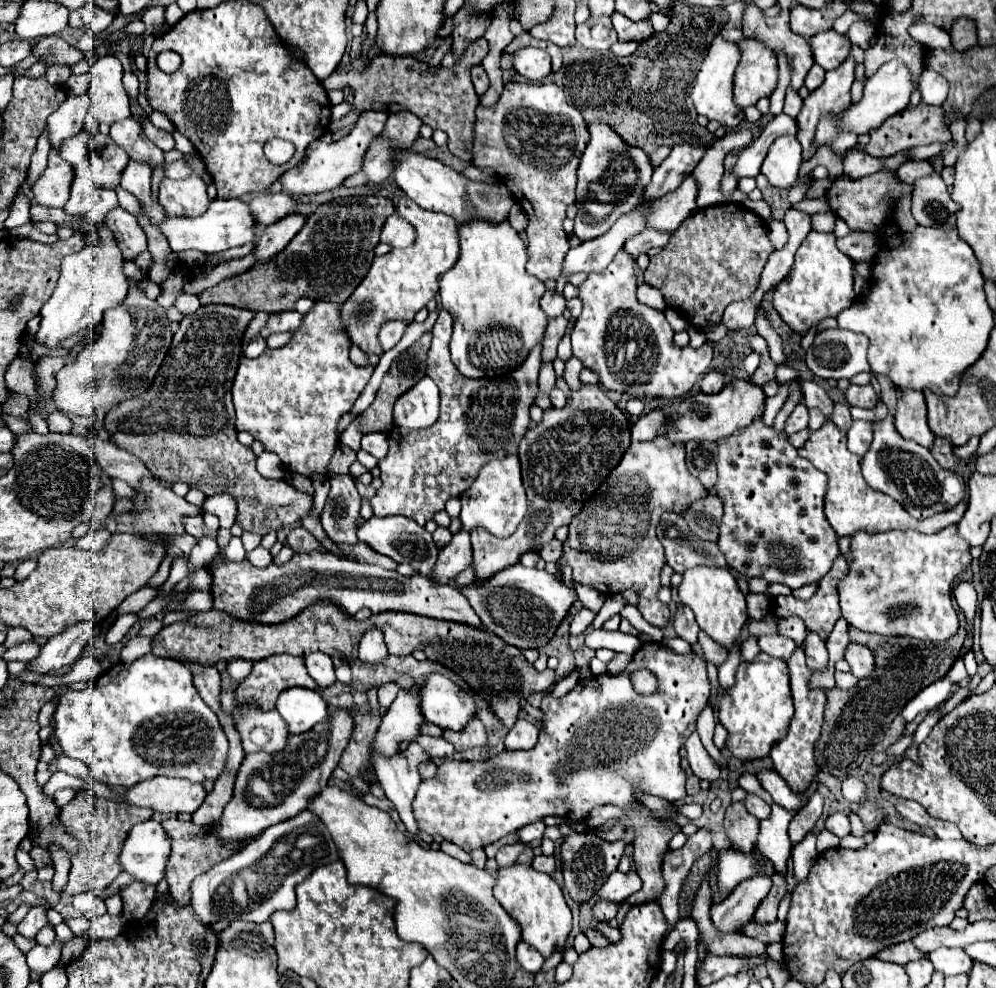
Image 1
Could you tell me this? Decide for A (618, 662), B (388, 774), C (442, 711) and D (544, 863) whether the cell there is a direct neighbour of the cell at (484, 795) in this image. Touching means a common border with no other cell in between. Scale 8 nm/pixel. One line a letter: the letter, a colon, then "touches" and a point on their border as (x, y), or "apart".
A: touches (623, 670)
B: touches (413, 807)
C: apart
D: apart

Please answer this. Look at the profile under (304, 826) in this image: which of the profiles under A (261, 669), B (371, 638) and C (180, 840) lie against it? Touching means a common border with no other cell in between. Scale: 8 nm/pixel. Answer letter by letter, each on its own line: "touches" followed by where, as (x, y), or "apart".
A: apart
B: apart
C: touches (209, 869)

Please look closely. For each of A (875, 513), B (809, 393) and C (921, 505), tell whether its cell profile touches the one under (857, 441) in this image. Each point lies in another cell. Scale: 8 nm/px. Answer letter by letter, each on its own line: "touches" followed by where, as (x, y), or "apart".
A: touches (849, 449)
B: apart
C: touches (871, 440)

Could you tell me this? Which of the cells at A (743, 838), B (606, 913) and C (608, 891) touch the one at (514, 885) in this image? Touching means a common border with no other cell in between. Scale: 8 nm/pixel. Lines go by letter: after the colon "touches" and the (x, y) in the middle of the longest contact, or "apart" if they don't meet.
A: apart
B: apart
C: apart

